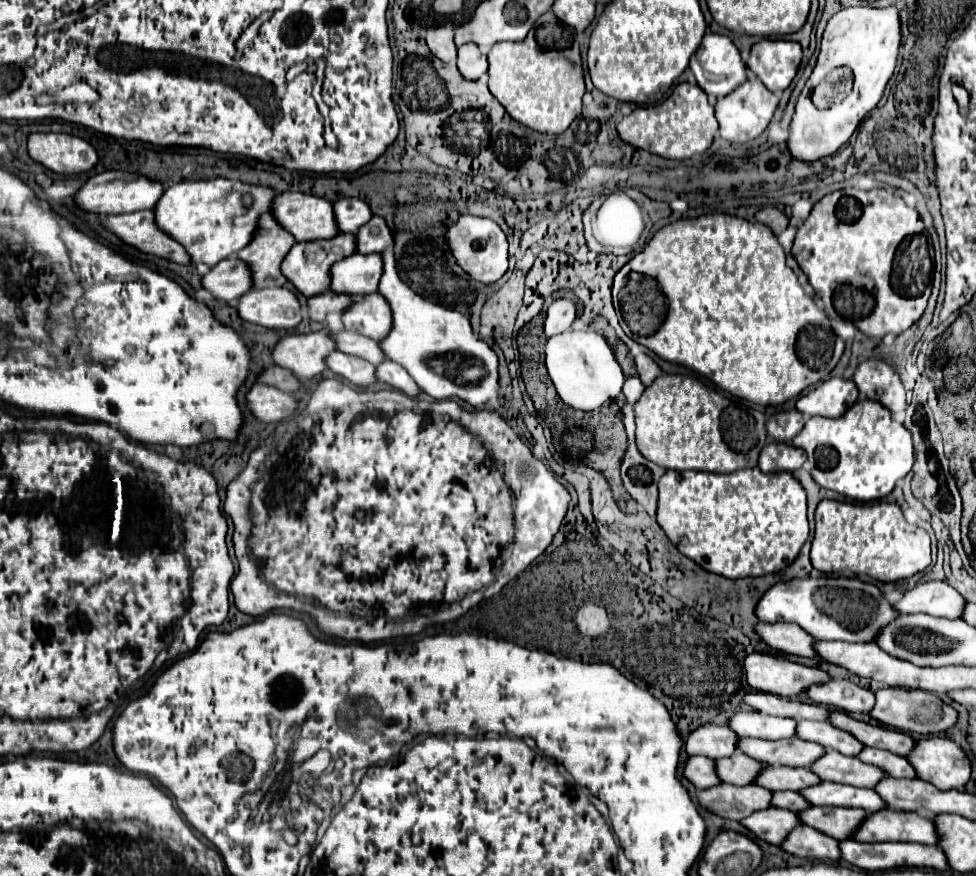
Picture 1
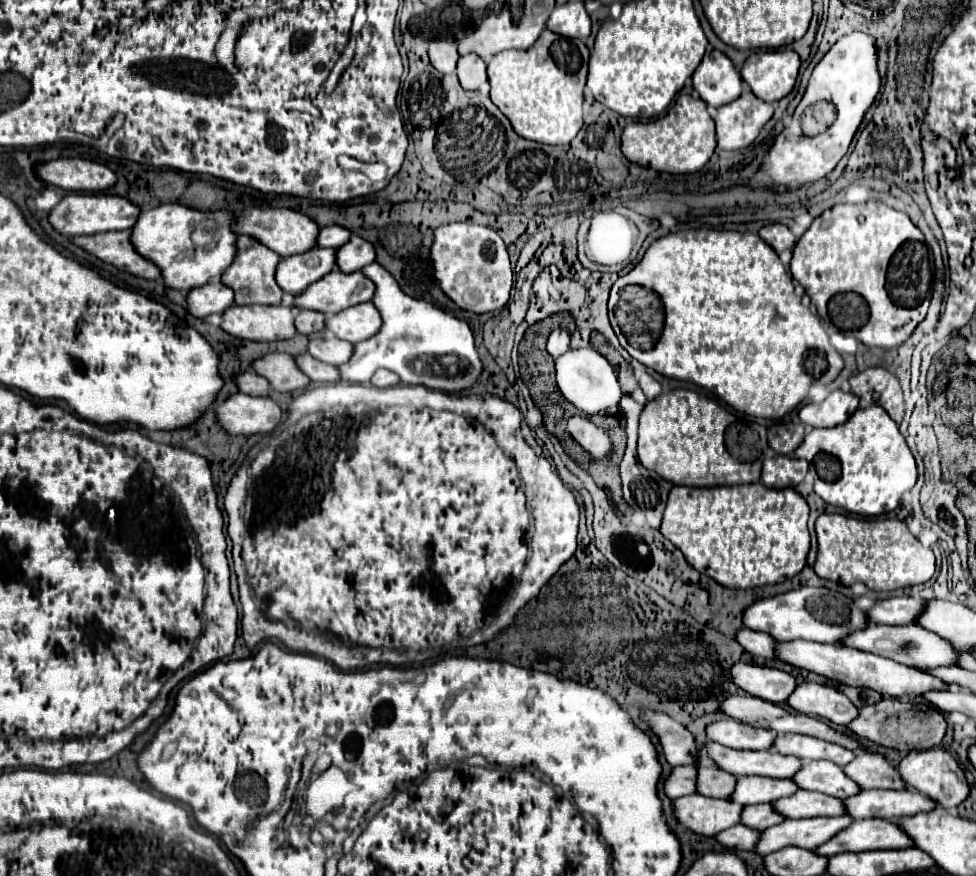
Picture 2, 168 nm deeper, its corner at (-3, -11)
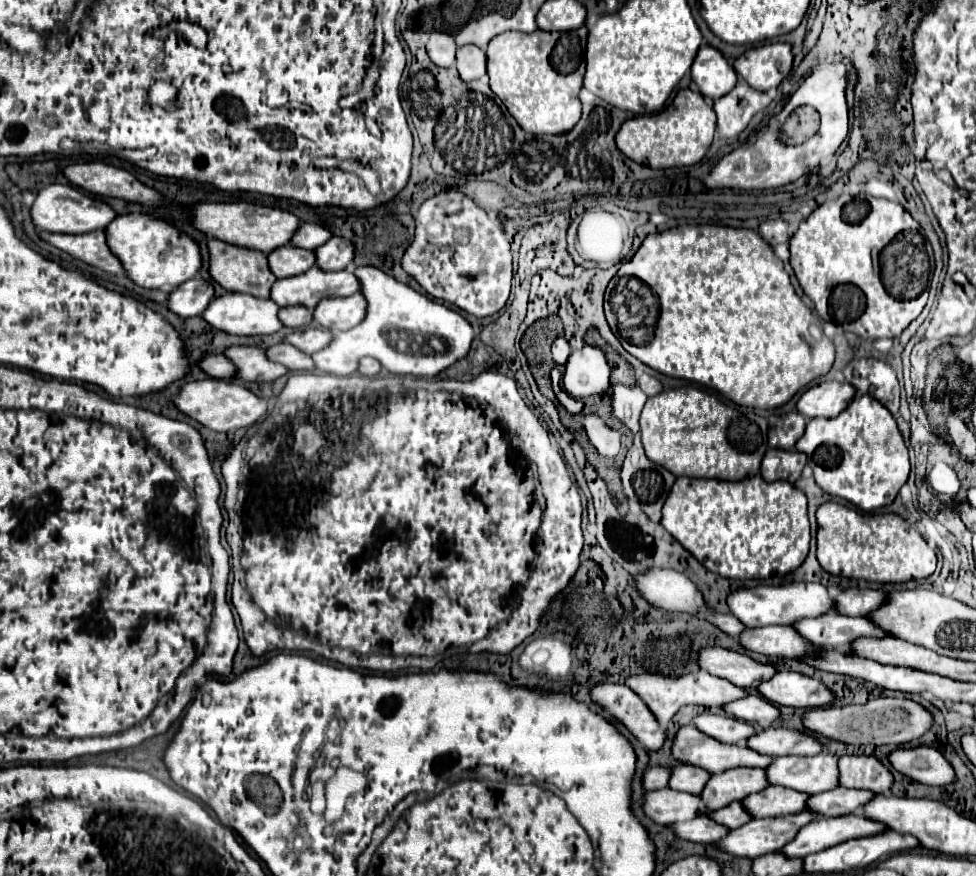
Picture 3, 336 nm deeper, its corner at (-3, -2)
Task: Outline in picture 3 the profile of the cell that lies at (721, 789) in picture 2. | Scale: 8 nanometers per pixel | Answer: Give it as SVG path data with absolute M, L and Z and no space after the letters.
M678 765L672 769L672 777L670 777L670 787L674 787L676 791L686 791L692 795L700 795L704 783L708 783L712 775L708 771L702 771L702 767L694 767L694 765Z

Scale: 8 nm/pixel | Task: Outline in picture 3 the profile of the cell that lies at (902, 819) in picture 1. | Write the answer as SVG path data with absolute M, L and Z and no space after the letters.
M842 815L842 817L820 817L806 827L798 831L794 841L790 841L780 851L784 855L794 857L806 857L810 853L818 853L824 849L830 849L842 841L854 839L854 837L870 837L878 835L878 831L888 831L886 825L858 817L858 815Z

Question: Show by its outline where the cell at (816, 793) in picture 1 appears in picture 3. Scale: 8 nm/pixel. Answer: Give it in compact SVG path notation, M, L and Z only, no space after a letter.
M770 785L754 795L748 795L744 799L744 807L756 819L778 817L806 811L806 799L810 799L810 795L802 795L802 791L790 791L788 787Z

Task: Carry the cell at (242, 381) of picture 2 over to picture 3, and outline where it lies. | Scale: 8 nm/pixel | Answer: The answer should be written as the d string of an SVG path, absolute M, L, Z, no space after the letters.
M208 355L202 359L200 367L214 379L236 379L236 367L226 359L226 355Z

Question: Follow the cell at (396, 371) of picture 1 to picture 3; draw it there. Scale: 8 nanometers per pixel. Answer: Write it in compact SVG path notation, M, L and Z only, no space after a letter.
M364 357L360 361L360 367L358 367L358 373L360 375L366 375L366 377L374 377L382 371L382 365L378 363L378 359L372 359L372 357Z

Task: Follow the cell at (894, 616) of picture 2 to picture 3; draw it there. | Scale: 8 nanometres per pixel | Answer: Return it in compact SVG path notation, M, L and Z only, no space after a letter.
M846 589L836 597L836 611L850 617L866 617L874 613L886 599L884 591L872 589Z

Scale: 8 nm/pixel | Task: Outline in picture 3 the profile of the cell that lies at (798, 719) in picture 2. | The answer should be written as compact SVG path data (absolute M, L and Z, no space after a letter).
M750 695L746 699L738 699L732 705L724 707L726 711L730 711L734 717L740 717L752 725L760 725L760 727L770 727L776 721L780 721L780 711L778 707L770 705L770 701Z

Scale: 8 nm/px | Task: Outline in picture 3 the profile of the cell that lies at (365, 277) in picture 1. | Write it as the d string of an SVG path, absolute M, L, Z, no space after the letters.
M312 267L310 271L278 279L272 285L270 299L276 301L280 307L286 305L304 305L314 309L318 299L326 297L348 297L360 291L358 277L346 269L342 271L322 271L320 267Z

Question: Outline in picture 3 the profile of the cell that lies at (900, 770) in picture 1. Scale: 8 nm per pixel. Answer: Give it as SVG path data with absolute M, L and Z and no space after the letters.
M844 755L838 761L840 785L854 789L870 789L878 795L890 791L892 773L872 755Z

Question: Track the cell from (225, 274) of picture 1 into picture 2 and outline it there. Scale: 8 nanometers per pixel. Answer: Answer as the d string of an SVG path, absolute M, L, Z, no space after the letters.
M222 282L204 284L194 288L186 296L186 310L194 318L206 318L210 314L222 314L228 306L234 304L234 292L226 288Z

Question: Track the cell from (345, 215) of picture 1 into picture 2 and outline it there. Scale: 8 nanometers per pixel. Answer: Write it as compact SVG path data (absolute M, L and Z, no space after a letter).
M326 226L320 230L316 246L318 248L340 248L352 234L346 232L342 226Z

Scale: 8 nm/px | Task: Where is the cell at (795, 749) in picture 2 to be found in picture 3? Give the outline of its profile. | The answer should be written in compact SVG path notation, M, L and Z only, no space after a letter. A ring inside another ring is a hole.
M770 727L746 741L748 747L752 747L758 753L764 755L774 755L784 753L784 755L818 755L826 747L824 743L812 735L804 733L798 729L786 729L786 727ZM794 751L794 753L792 753Z

